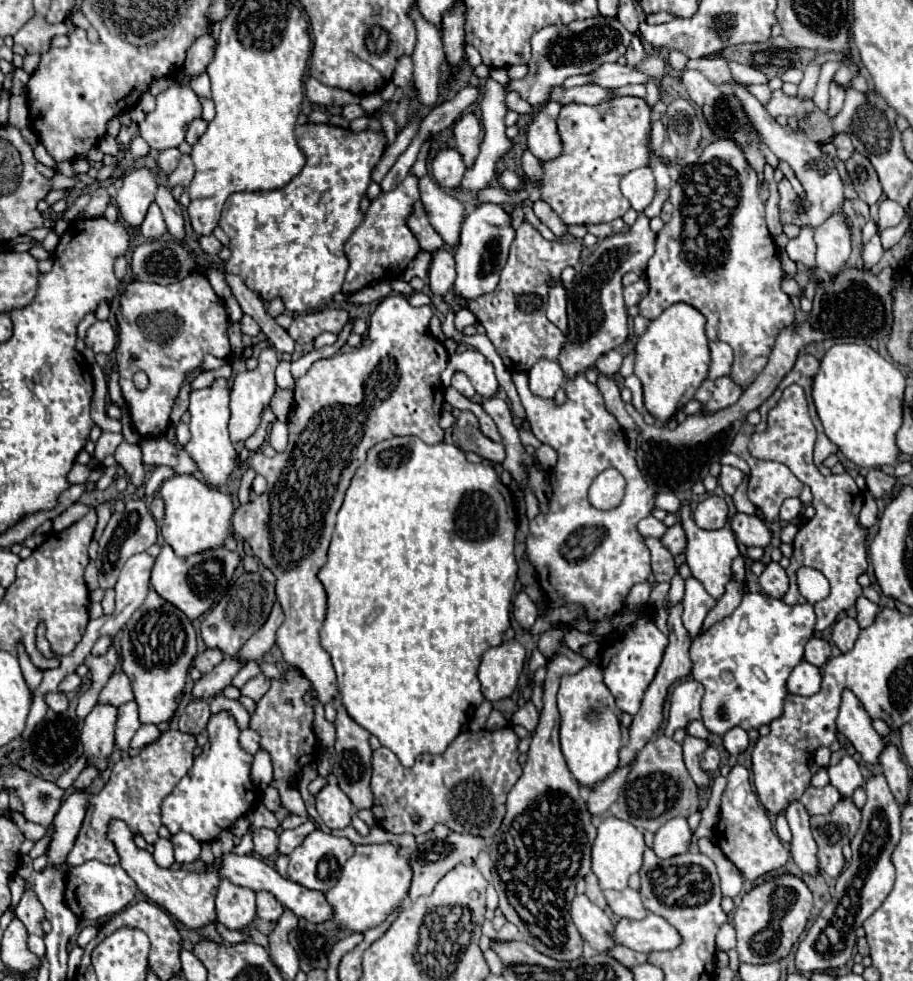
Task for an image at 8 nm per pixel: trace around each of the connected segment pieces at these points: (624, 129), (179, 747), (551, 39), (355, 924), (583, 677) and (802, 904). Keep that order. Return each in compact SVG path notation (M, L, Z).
M623 96L617 100L609 100L609 104L599 104L597 108L587 104L567 104L561 108L557 118L559 136L563 140L563 154L557 160L545 162L543 166L543 184L541 184L541 200L545 200L565 224L601 224L621 218L629 208L629 200L619 190L619 180L641 166L649 164L649 122L651 110L645 100L637 100L633 96Z
M167 730L159 736L159 740L147 744L135 756L127 756L119 760L111 768L111 778L105 788L97 794L89 794L87 802L87 816L79 830L73 850L67 854L67 866L79 866L87 860L99 860L105 864L119 864L117 852L113 844L105 838L105 828L111 818L125 820L131 832L141 832L147 844L155 844L159 840L159 826L161 826L161 802L165 796L173 792L179 780L191 770L193 766L193 750L195 750L195 736L183 734L179 730Z
M587 18L575 20L569 26L547 26L533 34L533 58L529 62L529 74L523 80L511 80L507 90L515 90L533 106L543 106L549 100L549 94L555 86L561 86L565 78L577 74L589 74L593 68L599 68L605 62L615 62L619 56L625 54L633 34L627 32L617 18Z
M373 844L357 846L353 858L347 860L339 882L327 892L327 902L333 908L333 922L339 928L351 932L367 932L387 920L407 896L411 884L409 862L399 854L399 848L393 844Z
M589 664L573 676L563 676L557 692L557 708L561 714L561 752L569 772L581 786L595 790L595 786L619 766L619 750L627 738L621 730L621 710L615 706L615 698L603 682L601 668Z
M785 874L753 888L743 896L735 910L733 926L737 932L739 960L747 964L769 964L787 956L807 926L813 908L813 896L801 878Z

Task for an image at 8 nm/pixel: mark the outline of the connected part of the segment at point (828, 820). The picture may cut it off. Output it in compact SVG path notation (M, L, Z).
M841 800L829 816L813 816L811 828L813 838L819 846L821 870L837 878L843 870L845 858L841 854L843 844L849 844L861 824L861 812L855 808L853 800Z

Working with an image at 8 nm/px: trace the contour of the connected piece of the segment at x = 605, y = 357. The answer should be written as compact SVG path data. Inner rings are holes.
M609 350L609 352L605 352L605 354L601 354L601 356L597 358L595 366L597 366L597 370L599 370L601 374L613 376L615 372L619 372L621 360L623 360L623 356L619 354L619 350Z

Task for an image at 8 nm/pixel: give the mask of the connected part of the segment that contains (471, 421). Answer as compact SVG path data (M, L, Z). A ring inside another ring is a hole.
M453 409L453 416L456 418L453 426L453 442L461 450L471 450L479 454L481 458L489 458L493 462L503 462L505 458L505 446L489 440L481 430L479 430L479 420L471 411L461 411Z

